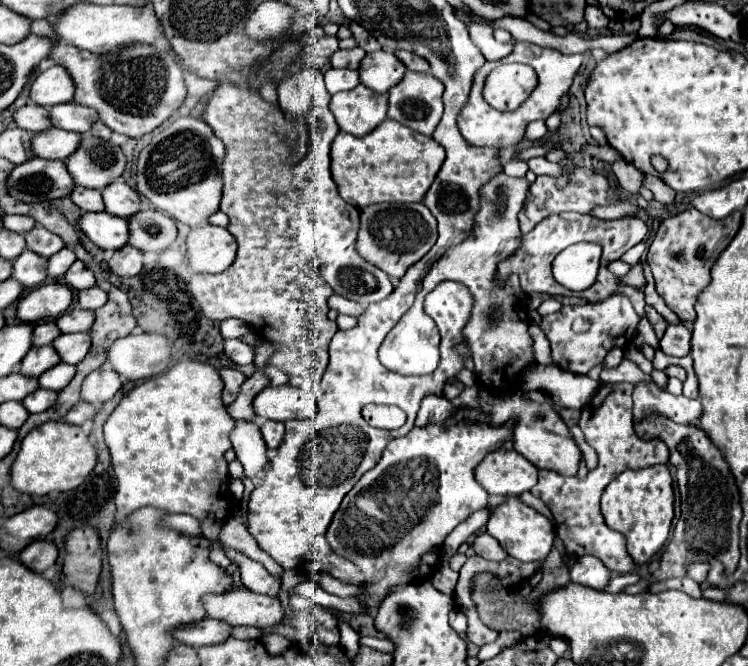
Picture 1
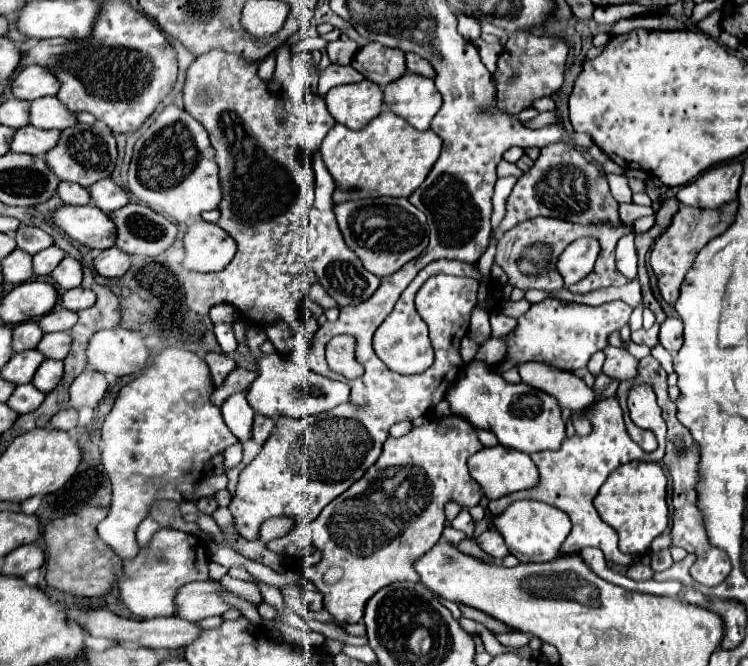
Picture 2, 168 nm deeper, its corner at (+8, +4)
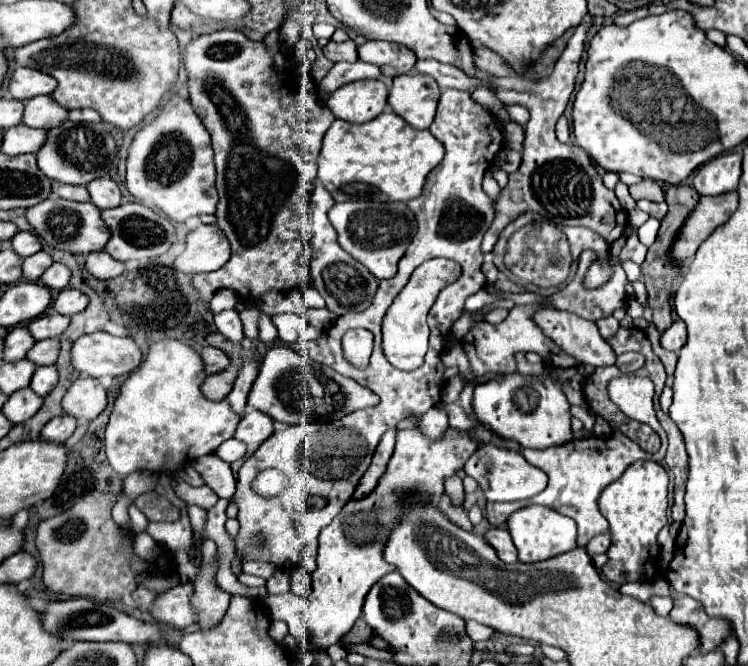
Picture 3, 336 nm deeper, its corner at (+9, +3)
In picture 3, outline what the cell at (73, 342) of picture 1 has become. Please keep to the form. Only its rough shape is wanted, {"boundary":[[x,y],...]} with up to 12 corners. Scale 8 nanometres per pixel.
{"boundary":[[59,339],[37,341],[27,353],[35,365],[53,365]]}

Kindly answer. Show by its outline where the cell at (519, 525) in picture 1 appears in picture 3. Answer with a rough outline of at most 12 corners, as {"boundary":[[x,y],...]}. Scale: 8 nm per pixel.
{"boundary":[[527,505],[507,519],[521,563],[575,549],[571,517]]}

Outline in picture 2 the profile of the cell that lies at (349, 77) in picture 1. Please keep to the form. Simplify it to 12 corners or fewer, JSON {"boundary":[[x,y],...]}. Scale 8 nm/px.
{"boundary":[[330,64],[320,72],[318,94],[326,96],[330,88],[348,82],[360,82],[352,66]]}

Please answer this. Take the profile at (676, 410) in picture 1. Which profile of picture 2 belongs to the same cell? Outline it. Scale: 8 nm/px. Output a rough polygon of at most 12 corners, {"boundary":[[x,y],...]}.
{"boundary":[[606,346],[606,376],[632,380],[638,360],[624,348]]}

